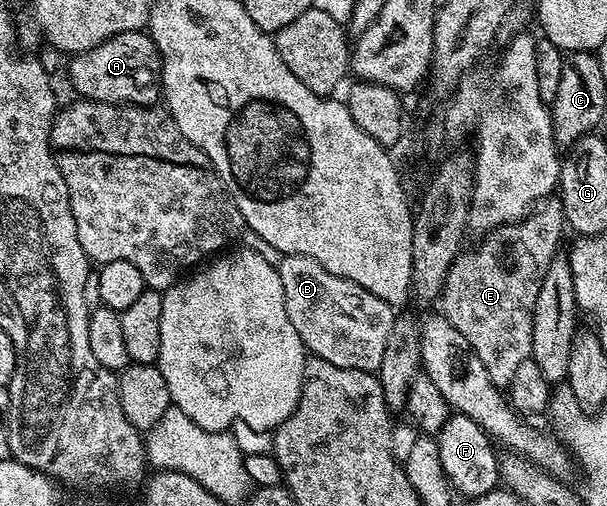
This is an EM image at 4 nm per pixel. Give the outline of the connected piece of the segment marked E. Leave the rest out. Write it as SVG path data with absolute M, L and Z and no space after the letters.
M546 200L540 208L526 215L520 222L511 222L491 233L490 238L479 250L463 249L461 254L448 268L447 280L440 297L440 313L448 319L452 328L468 340L472 352L480 356L484 368L488 368L488 376L492 376L492 384L499 388L509 388L512 376L524 364L524 360L531 358L533 352L533 309L536 298L540 293L540 286L544 284L548 266L560 252L558 241L562 238L564 219L561 201Z

